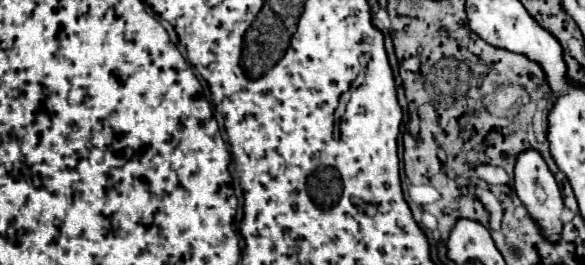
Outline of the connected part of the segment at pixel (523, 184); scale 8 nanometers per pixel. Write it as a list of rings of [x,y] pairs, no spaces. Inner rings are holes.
[[[534,149],[530,151],[524,151],[518,155],[518,161],[516,161],[516,193],[522,201],[522,205],[526,207],[528,215],[540,225],[540,235],[546,237],[548,241],[556,243],[560,241],[560,229],[562,229],[562,221],[560,221],[560,215],[562,215],[562,209],[564,209],[564,203],[562,203],[562,195],[560,195],[560,189],[558,189],[558,183],[554,179],[554,175],[548,171],[542,155]]]

